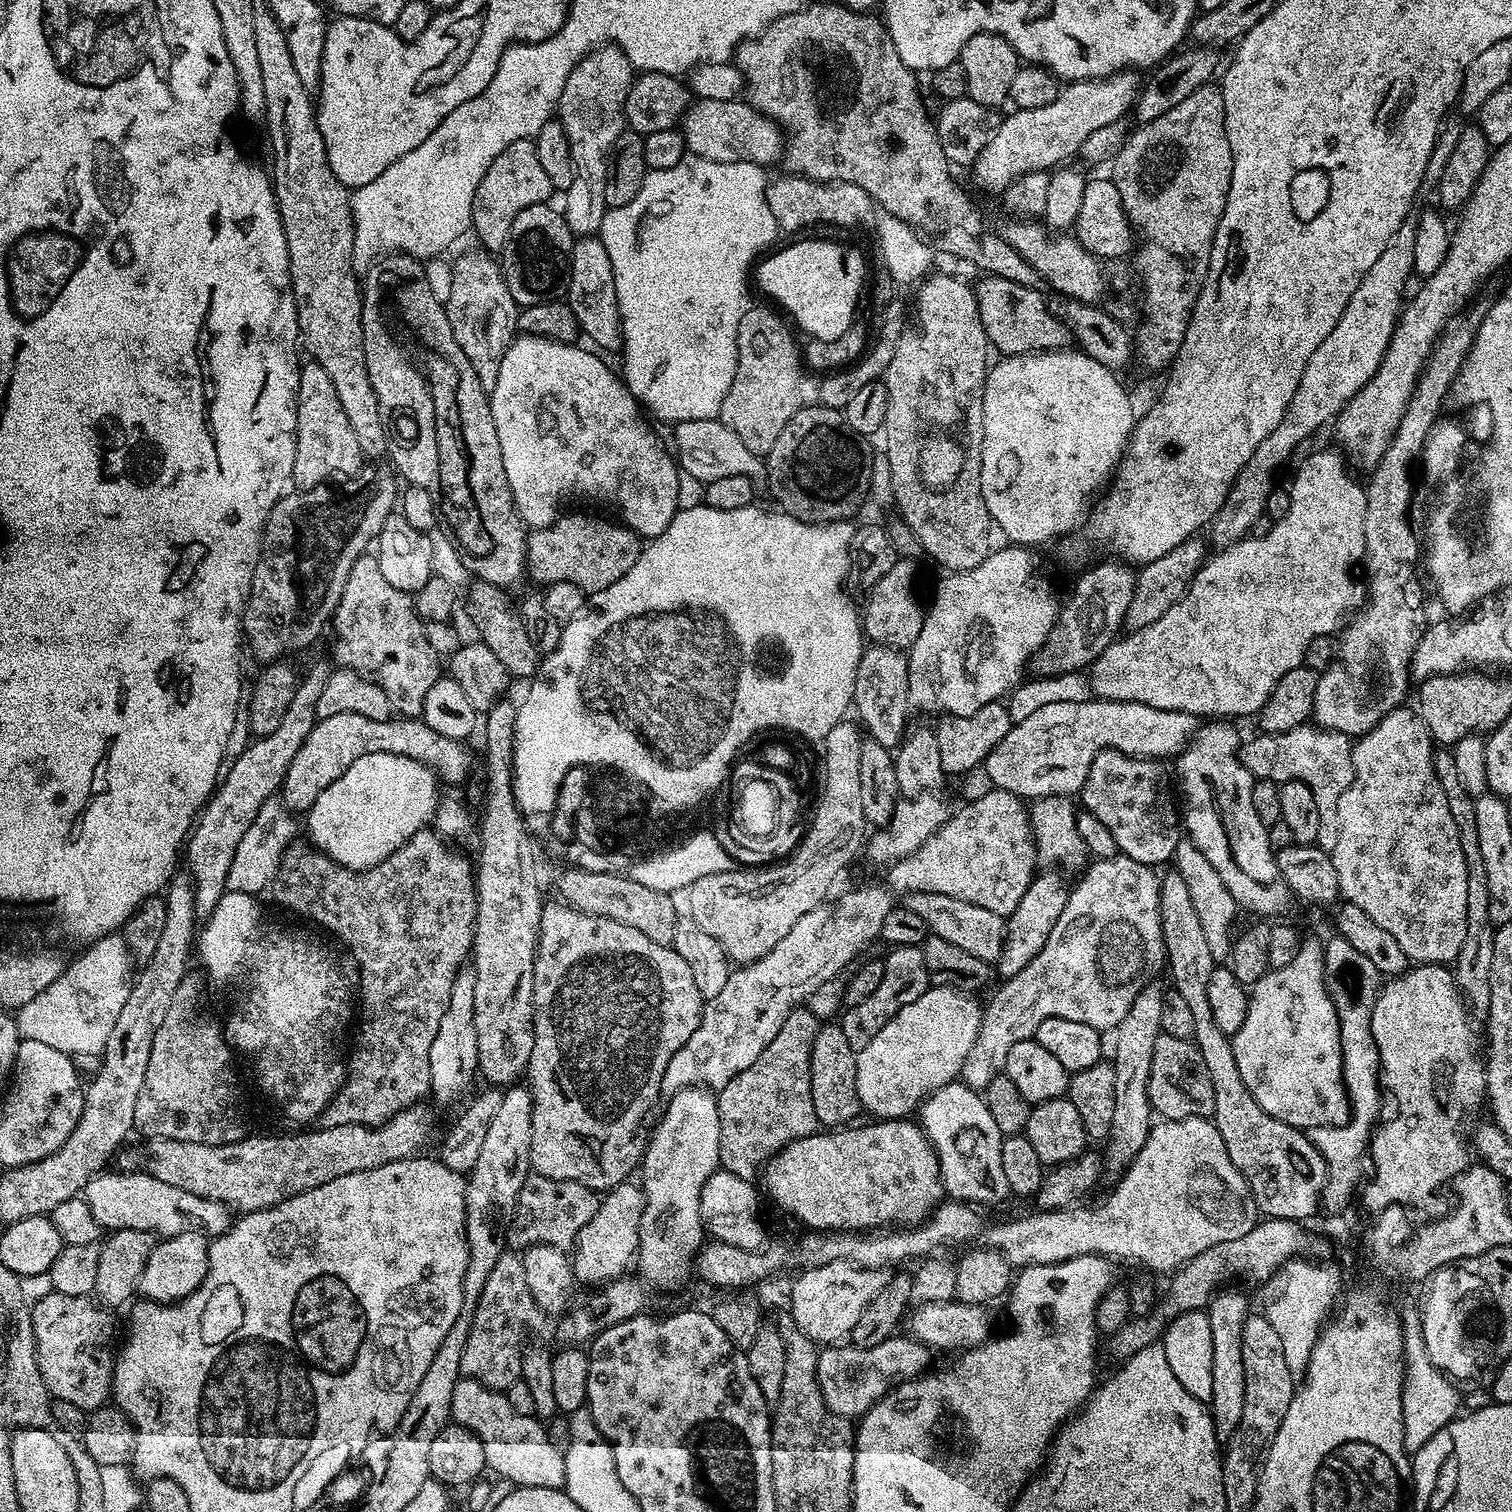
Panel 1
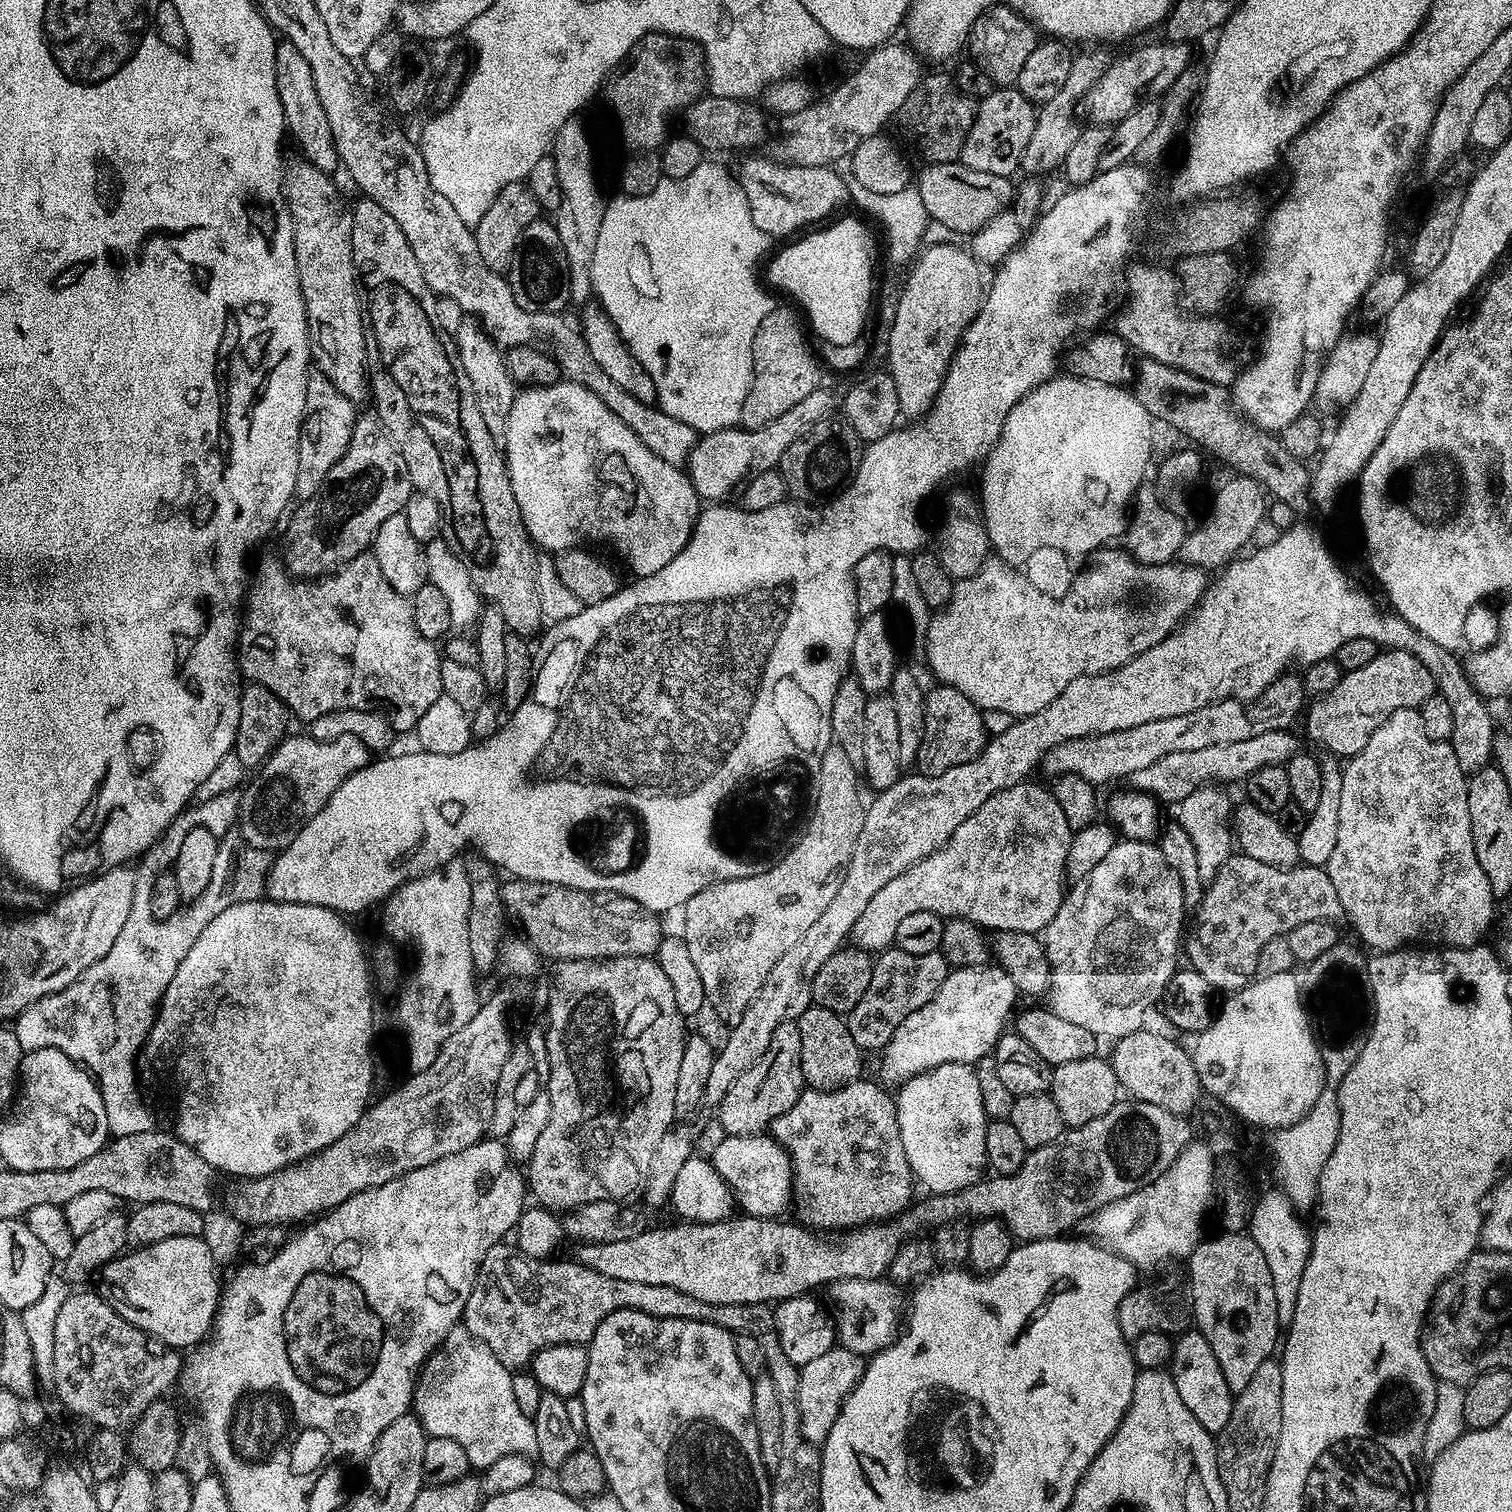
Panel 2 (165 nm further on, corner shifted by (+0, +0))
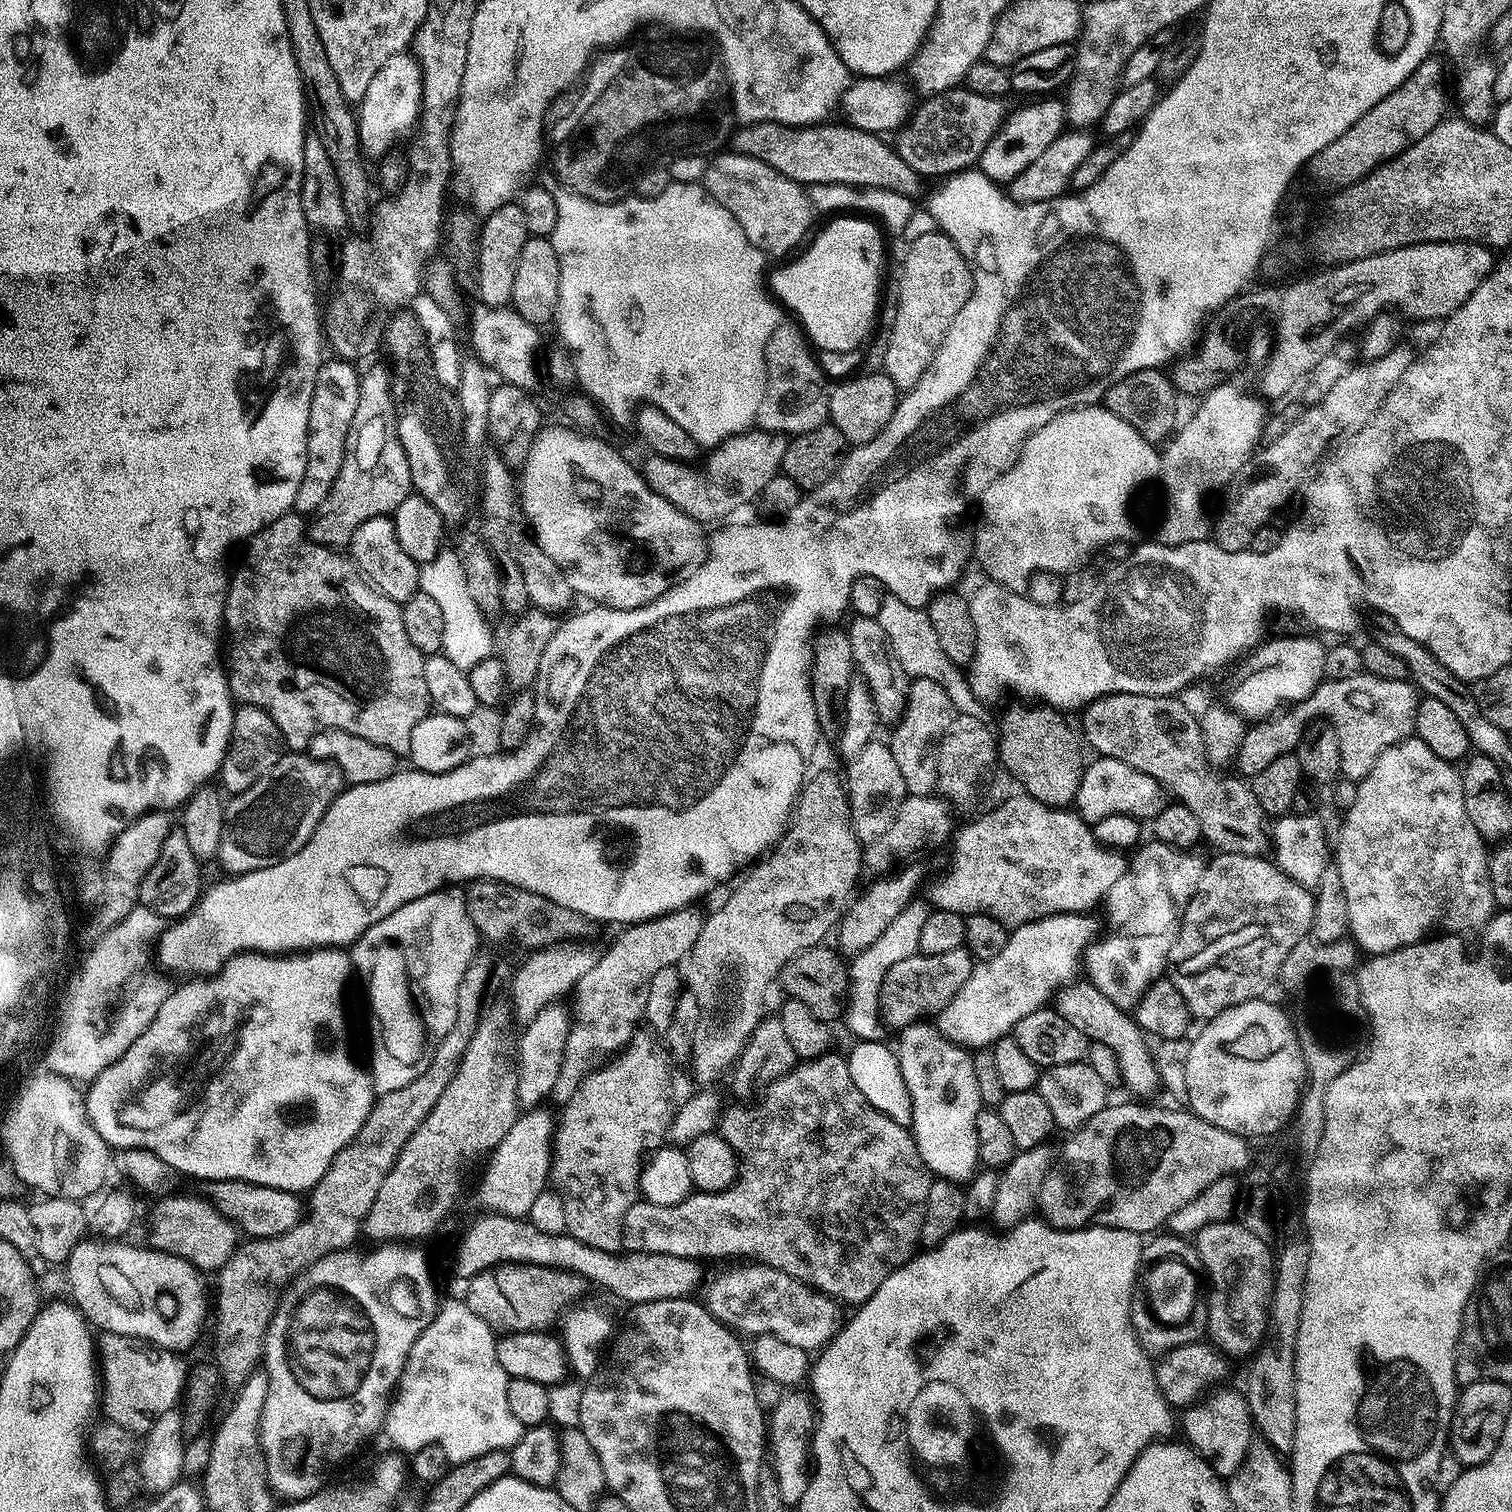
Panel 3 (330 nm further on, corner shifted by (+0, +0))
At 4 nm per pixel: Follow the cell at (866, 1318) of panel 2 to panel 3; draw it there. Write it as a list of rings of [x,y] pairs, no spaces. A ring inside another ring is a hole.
[[[748,1262],[745,1268],[736,1268],[729,1276],[724,1276],[708,1292],[706,1307],[721,1324],[727,1324],[739,1333],[749,1332],[749,1337],[780,1336],[786,1342],[812,1354],[823,1349],[842,1327],[841,1305],[832,1297],[817,1292],[810,1284],[803,1284],[798,1278],[768,1264]]]

